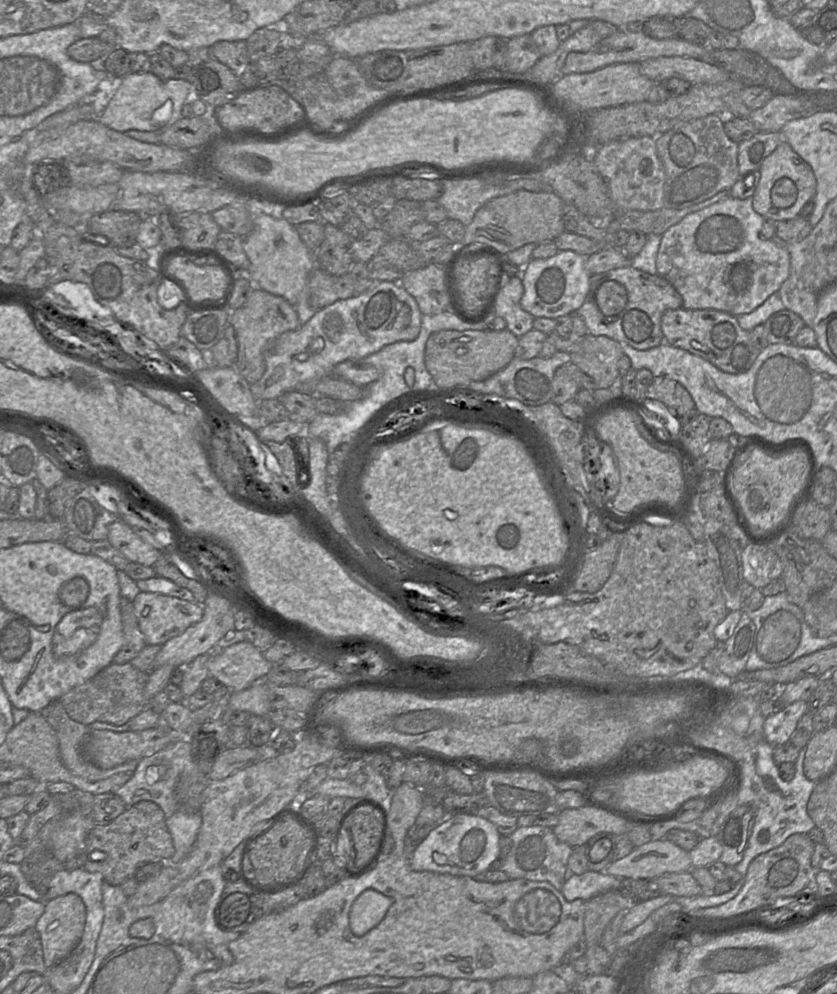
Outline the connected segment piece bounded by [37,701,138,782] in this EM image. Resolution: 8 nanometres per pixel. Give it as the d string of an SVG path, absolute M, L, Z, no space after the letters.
M59 701L50 703L37 713L54 729L61 761L72 774L93 782L136 770L138 760L129 760L111 769L101 769L90 763L85 758L83 746L91 729L71 719Z

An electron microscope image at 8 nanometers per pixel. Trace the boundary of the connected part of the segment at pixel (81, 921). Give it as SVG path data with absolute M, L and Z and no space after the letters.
M74 893L45 902L45 910L36 922L44 963L51 968L63 961L80 941L86 922L86 907Z

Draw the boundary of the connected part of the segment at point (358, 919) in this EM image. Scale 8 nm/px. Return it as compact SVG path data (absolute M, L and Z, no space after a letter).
M367 889L354 901L349 913L349 925L355 936L363 936L376 927L392 905L392 899L382 893Z

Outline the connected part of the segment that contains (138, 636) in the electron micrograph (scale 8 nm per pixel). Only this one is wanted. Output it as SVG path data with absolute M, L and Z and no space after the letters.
M121 597L121 619L123 626L124 644L117 652L113 663L129 663L147 645L141 632L138 619L134 612L133 602Z

